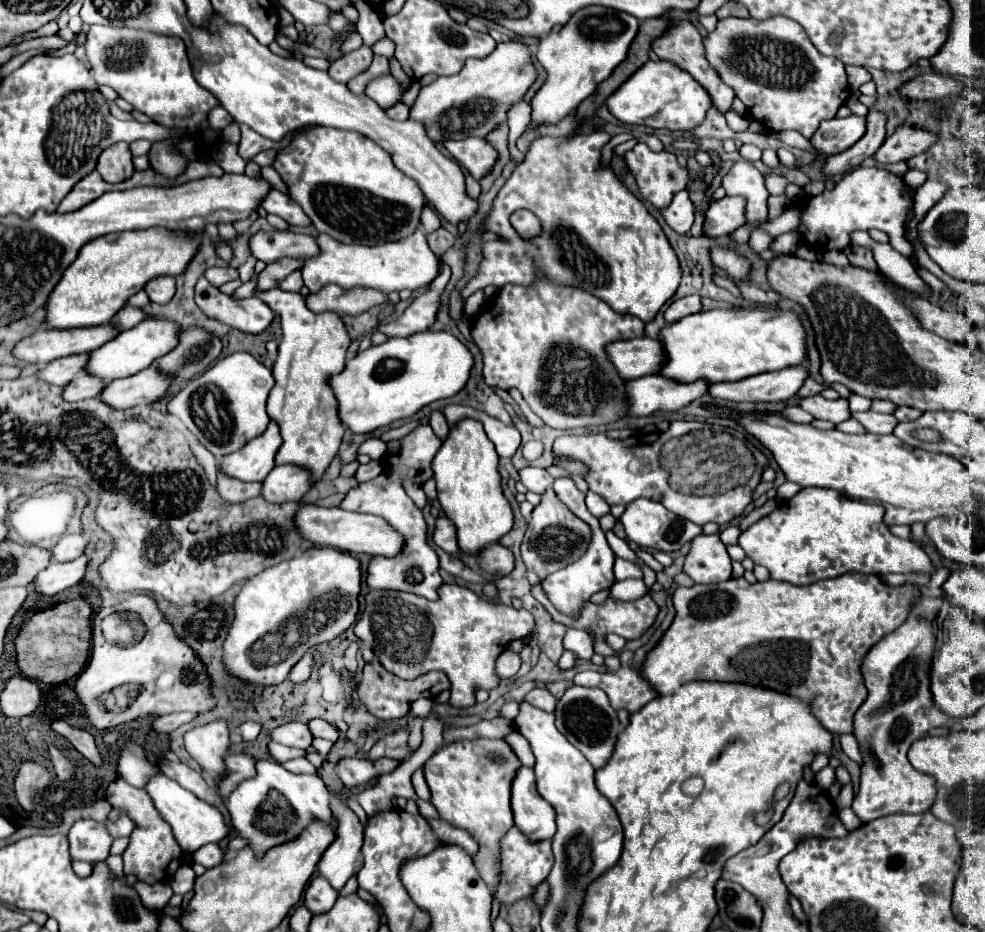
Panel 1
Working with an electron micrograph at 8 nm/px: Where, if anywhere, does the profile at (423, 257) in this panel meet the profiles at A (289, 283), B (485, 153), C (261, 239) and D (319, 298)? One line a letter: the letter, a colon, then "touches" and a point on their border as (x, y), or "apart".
A: touches (301, 276)
B: apart
C: touches (319, 252)
D: touches (350, 288)

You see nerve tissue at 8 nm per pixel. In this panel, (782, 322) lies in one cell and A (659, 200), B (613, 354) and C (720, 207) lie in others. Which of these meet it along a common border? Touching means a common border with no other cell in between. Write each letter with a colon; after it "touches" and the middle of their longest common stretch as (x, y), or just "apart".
A: apart
B: touches (664, 355)
C: apart

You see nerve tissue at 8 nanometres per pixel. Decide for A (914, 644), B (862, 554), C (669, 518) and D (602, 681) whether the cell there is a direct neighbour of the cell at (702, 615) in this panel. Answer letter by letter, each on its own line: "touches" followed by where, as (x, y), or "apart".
A: touches (861, 674)
B: touches (825, 579)
C: apart
D: touches (648, 683)

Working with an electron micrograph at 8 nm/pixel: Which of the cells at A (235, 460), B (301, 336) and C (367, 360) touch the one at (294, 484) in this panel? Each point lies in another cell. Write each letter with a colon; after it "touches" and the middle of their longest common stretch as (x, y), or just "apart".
A: touches (267, 474)
B: touches (299, 467)
C: apart

